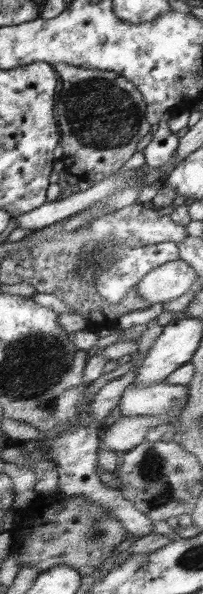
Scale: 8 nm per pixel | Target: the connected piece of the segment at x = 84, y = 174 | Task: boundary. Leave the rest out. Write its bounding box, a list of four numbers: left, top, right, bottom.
[53,63,153,181]

